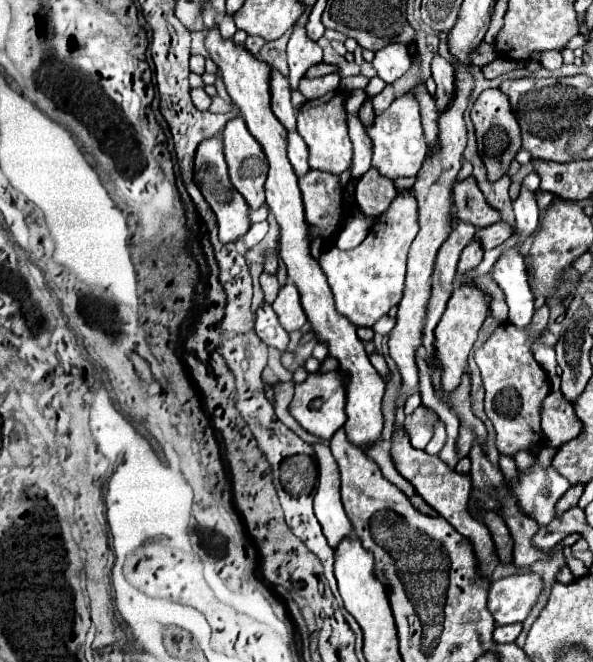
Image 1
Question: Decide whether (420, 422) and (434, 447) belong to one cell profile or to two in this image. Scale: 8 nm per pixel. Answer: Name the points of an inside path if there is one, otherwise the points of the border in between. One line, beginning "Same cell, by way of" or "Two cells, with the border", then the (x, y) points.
Two cells, with the border (425, 450), (426, 445), (430, 442), (430, 439), (432, 438), (432, 423), (438, 418)

